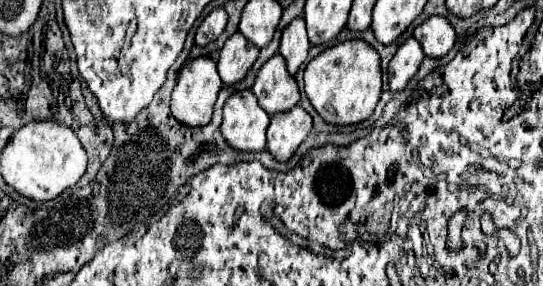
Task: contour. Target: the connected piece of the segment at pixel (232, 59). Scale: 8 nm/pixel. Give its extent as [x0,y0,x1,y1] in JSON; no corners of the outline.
[218,33,260,85]

